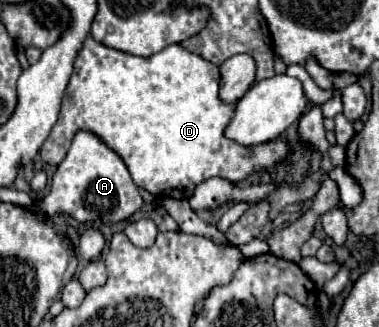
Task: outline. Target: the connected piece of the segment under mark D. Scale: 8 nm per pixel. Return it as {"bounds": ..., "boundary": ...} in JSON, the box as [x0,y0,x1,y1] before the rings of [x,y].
{"bounds":[40,37,288,199],"boundary":[[[88,37],[76,57],[74,73],[62,99],[60,117],[52,127],[48,139],[40,147],[40,157],[48,165],[60,165],[72,143],[72,137],[78,131],[90,131],[120,155],[132,175],[132,181],[138,187],[156,197],[168,193],[168,197],[172,199],[190,199],[196,185],[210,177],[222,177],[230,183],[238,183],[258,169],[274,169],[276,163],[288,153],[286,141],[276,139],[268,145],[256,145],[256,149],[244,149],[242,145],[228,141],[224,137],[224,125],[228,125],[228,121],[232,119],[234,105],[226,105],[220,101],[218,81],[220,71],[216,65],[208,65],[208,61],[196,57],[194,53],[188,53],[180,45],[170,45],[150,57],[136,57],[110,49]]]}

